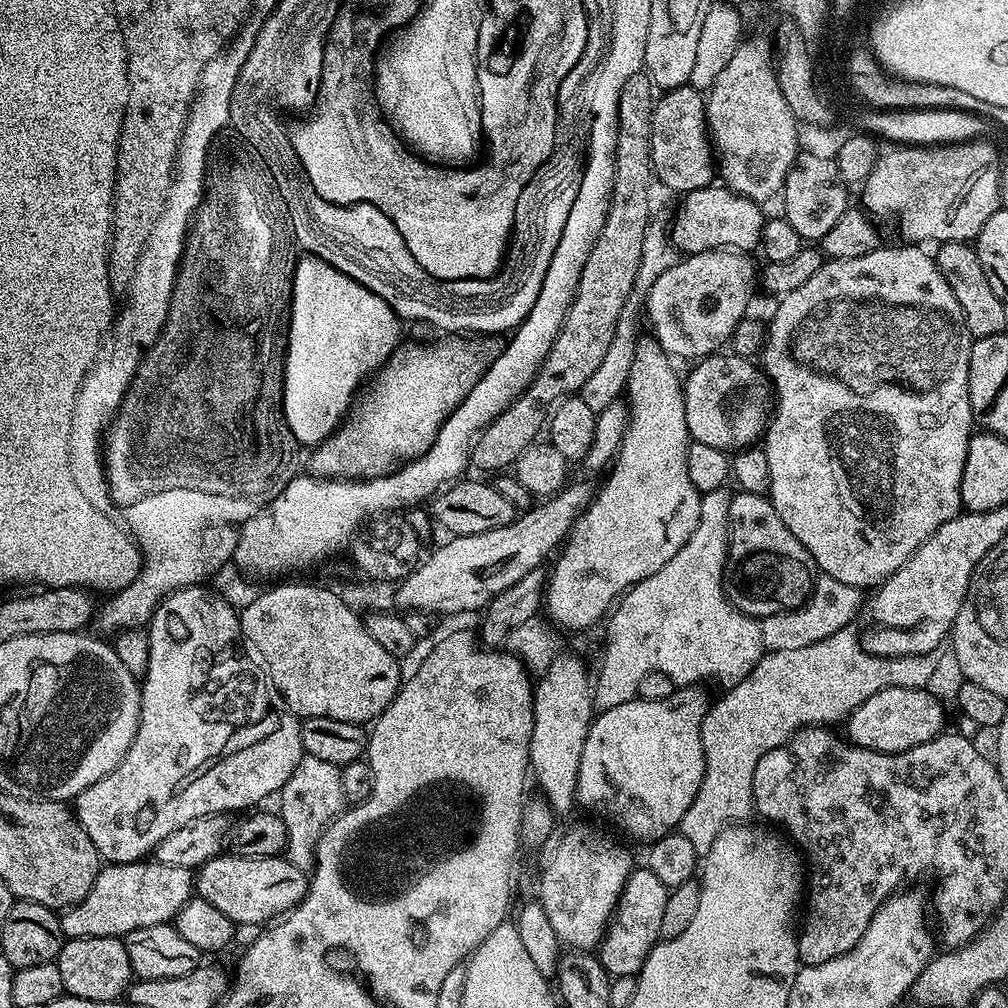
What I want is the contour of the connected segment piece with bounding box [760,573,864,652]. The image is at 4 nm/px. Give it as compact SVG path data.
M819 573L814 580L811 595L807 602L798 608L775 612L761 619L762 642L767 651L798 650L812 645L822 638L847 627L855 616L859 606L864 602L861 589L854 588L848 583L840 582L836 578Z

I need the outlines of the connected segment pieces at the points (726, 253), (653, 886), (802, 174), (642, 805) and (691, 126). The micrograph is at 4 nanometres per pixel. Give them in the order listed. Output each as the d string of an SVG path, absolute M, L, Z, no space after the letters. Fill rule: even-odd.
M732 250L693 252L690 260L694 264L687 265L684 260L680 260L658 275L658 280L649 292L646 320L652 323L651 335L669 357L680 356L693 360L706 358L719 349L717 346L722 340L730 336L728 328L720 328L720 324L706 319L706 312L703 316L699 315L699 305L708 304L708 296L700 296L700 292L704 292L704 276L708 276L708 268L712 268L712 276L724 268L724 272L728 272L728 288L736 292L736 296L732 296L732 304L736 304L736 300L750 300L748 287L752 284L752 264L744 256L747 255Z
M646 866L637 867L629 874L620 894L620 901L612 911L604 938L598 945L599 962L608 972L609 977L639 977L646 958L661 939L659 931L669 891L669 888L658 882L657 876Z
M807 154L797 155L788 177L784 180L782 215L798 230L801 238L808 242L818 242L832 229L834 222L838 222L838 218L842 218L842 214L849 211L847 191L849 189L840 179L835 159L827 160Z
M680 686L676 691L671 692L666 698L661 700L627 700L624 705L614 706L612 709L601 711L599 715L592 720L589 726L588 736L585 738L585 746L581 754L580 773L577 776L576 797L579 807L581 808L600 808L600 812L610 819L616 820L616 824L624 832L629 832L632 836L637 836L640 840L651 842L657 836L667 836L679 825L681 818L686 814L686 810L690 810L690 802L694 802L694 798L698 794L698 786L702 786L702 778L704 777L704 751L699 745L700 743L700 727L703 724L704 713L710 707L710 699L704 693L705 689L700 686Z
M684 86L669 87L668 93L661 100L659 97L652 106L652 117L664 120L664 128L656 128L656 158L650 163L655 179L668 192L679 194L693 192L696 188L707 188L714 180L713 153L700 153L700 147L710 140L710 129L705 119L706 100L703 95L688 96L688 90ZM668 168L672 168L672 180L668 180Z

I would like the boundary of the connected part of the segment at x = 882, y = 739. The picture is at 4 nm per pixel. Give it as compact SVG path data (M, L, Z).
M890 686L886 690L878 690L878 694L866 698L866 702L862 702L846 717L847 739L870 750L905 752L941 735L946 728L944 704L934 693L928 691L927 687L906 686Z

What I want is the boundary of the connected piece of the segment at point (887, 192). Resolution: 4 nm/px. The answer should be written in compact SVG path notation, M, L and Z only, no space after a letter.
M983 138L959 144L889 147L885 156L877 155L874 170L864 179L863 211L873 221L896 223L901 241L912 246L923 245L923 240L975 241L982 226L1001 207L1002 161L995 146L988 143L992 142Z

